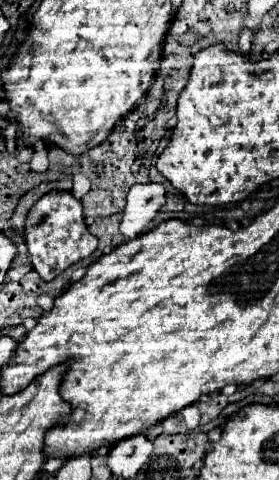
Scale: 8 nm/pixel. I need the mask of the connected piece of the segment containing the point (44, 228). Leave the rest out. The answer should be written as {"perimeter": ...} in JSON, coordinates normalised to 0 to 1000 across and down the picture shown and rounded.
{"perimeter":[[[186,396],[186,400],[158,404],[115,429],[115,438],[100,442],[100,454],[93,454],[86,496],[93,496],[115,558],[165,588],[194,583],[244,554],[315,538],[351,513],[351,496],[330,492],[308,475],[308,463],[294,450],[294,421],[272,417],[251,400],[215,400],[215,396]]]}

